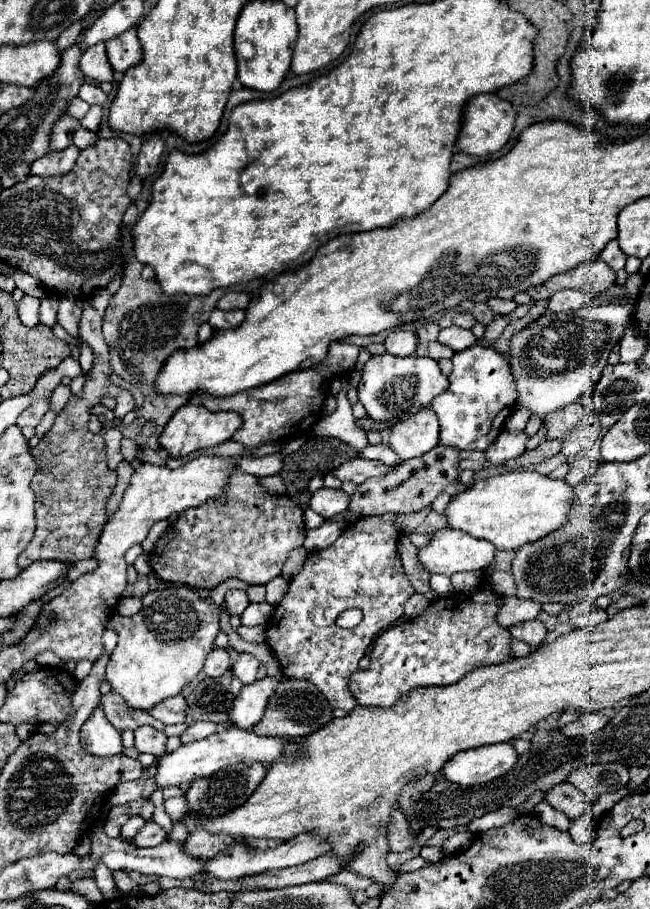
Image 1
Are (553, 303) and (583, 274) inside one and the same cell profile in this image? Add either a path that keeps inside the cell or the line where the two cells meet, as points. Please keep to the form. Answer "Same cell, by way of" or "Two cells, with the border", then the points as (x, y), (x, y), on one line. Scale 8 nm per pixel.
Two cells, with the border (547, 300), (550, 299), (550, 297), (552, 297), (554, 293), (557, 293), (558, 291), (564, 289), (580, 290), (584, 293), (587, 293), (589, 296)

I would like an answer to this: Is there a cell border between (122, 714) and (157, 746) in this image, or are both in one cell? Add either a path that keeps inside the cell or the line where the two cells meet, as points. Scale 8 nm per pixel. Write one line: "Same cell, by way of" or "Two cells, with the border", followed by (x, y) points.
Two cells, with the border (133, 732), (144, 725), (154, 726), (157, 730), (162, 729)

